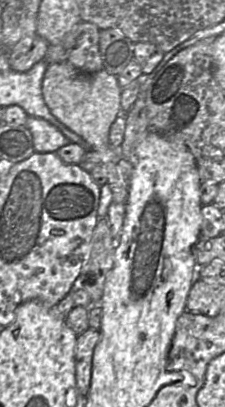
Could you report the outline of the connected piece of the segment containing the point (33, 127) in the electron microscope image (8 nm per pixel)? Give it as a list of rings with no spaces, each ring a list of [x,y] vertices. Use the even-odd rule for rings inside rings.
[[[28,116],[25,127],[31,133],[36,153],[56,152],[70,143],[57,127],[46,120]]]

